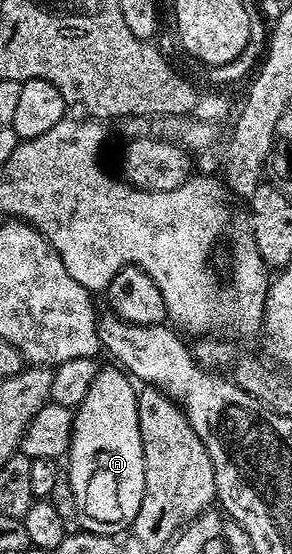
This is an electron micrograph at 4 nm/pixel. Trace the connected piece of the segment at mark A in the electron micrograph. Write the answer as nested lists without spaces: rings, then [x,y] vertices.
[[[111,367],[104,371],[102,368],[96,374],[89,391],[74,408],[65,474],[71,479],[73,497],[77,497],[81,508],[82,530],[115,537],[122,527],[130,528],[134,524],[141,509],[145,473],[137,391],[131,388],[132,380],[122,370]]]

